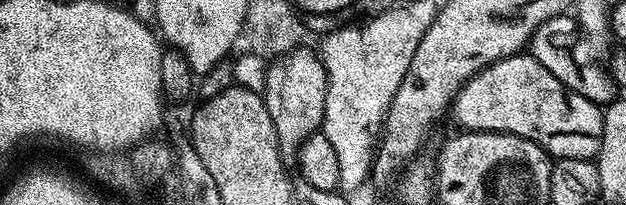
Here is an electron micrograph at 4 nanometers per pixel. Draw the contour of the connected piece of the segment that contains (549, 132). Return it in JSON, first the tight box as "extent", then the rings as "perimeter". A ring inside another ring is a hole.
{"extent":[450,55,603,159],"perimeter":[[[530,55],[503,57],[460,86],[450,106],[459,128],[481,133],[513,133],[541,145],[549,158],[592,159],[603,135],[601,106],[566,88]]]}

